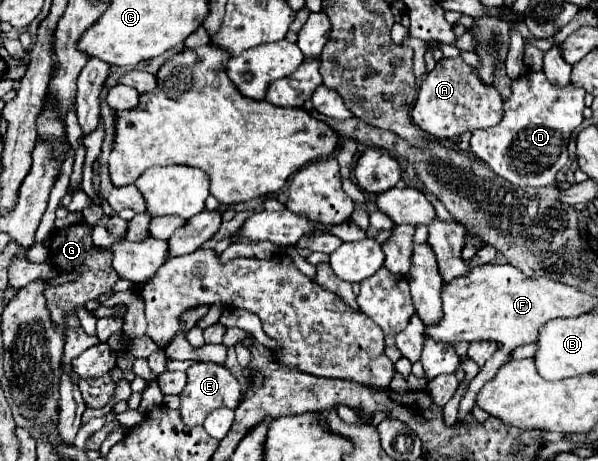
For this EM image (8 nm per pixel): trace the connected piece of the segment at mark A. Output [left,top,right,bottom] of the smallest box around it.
[413,56,503,138]

